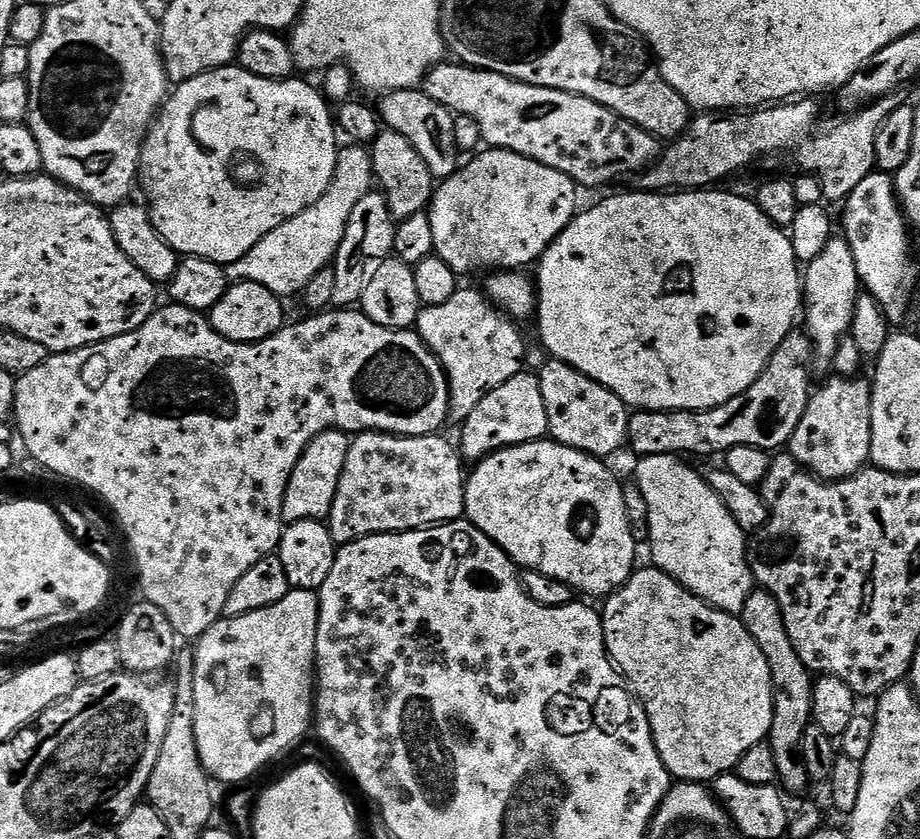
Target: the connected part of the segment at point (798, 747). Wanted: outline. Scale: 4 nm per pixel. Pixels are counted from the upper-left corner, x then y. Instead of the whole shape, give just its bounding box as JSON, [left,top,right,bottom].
[742,590,813,793]

